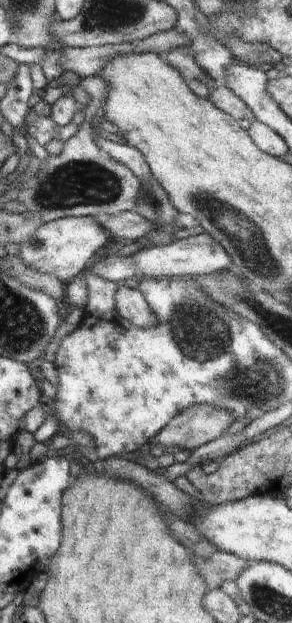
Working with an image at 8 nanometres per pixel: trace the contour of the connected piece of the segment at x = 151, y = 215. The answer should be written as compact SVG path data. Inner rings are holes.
M154 175L146 182L139 183L139 186L140 196L136 198L134 211L156 226L150 230L150 234L144 236L146 246L164 246L174 242L177 238L172 232L172 224L179 212L172 206L170 198Z

